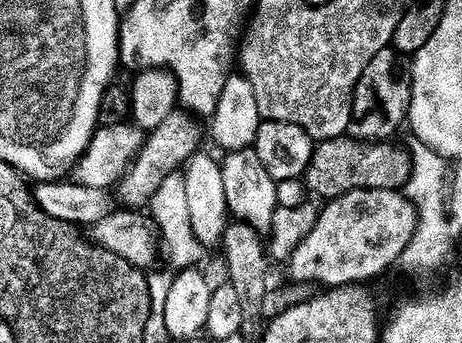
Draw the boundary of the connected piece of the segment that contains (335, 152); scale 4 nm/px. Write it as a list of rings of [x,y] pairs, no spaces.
[[[350,135],[320,141],[305,173],[305,181],[315,194],[313,196],[321,196],[323,200],[344,196],[356,182],[364,179],[372,179],[378,187],[384,189],[399,190],[406,187],[413,170],[412,149],[406,145],[386,150],[384,146],[386,145],[379,140],[370,142]]]

